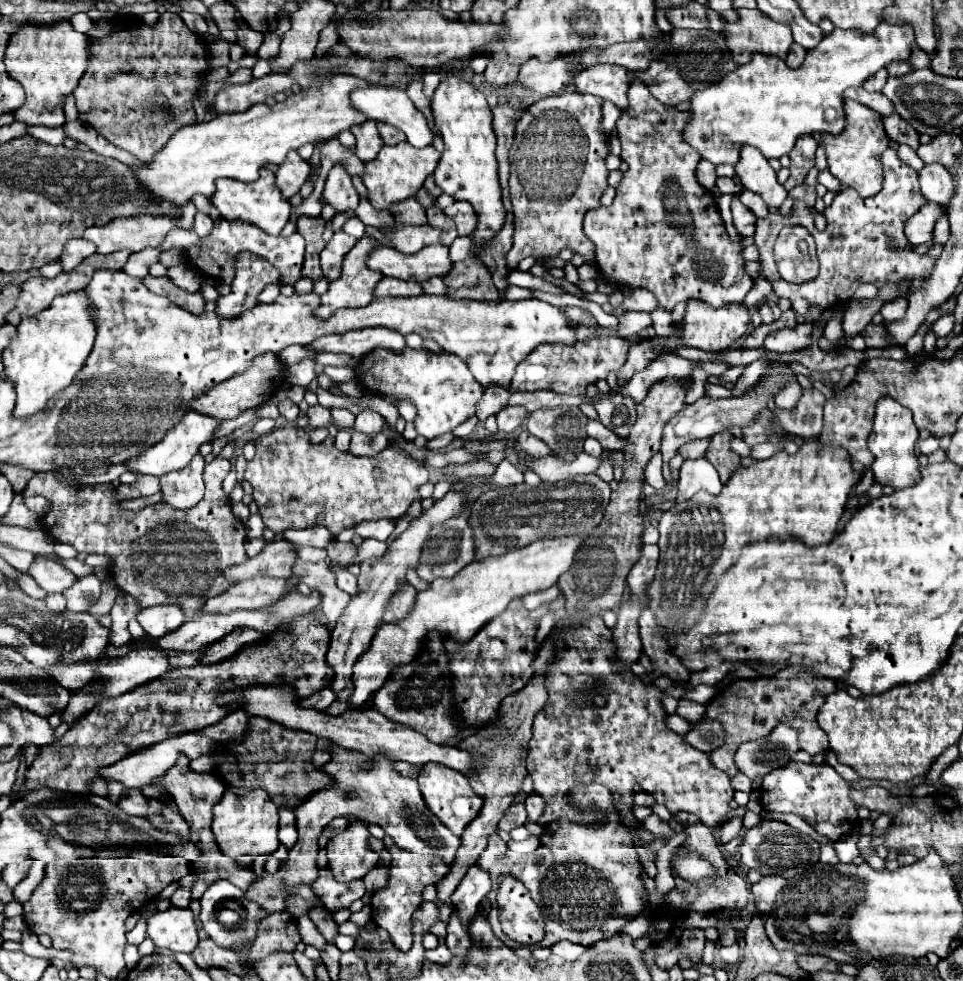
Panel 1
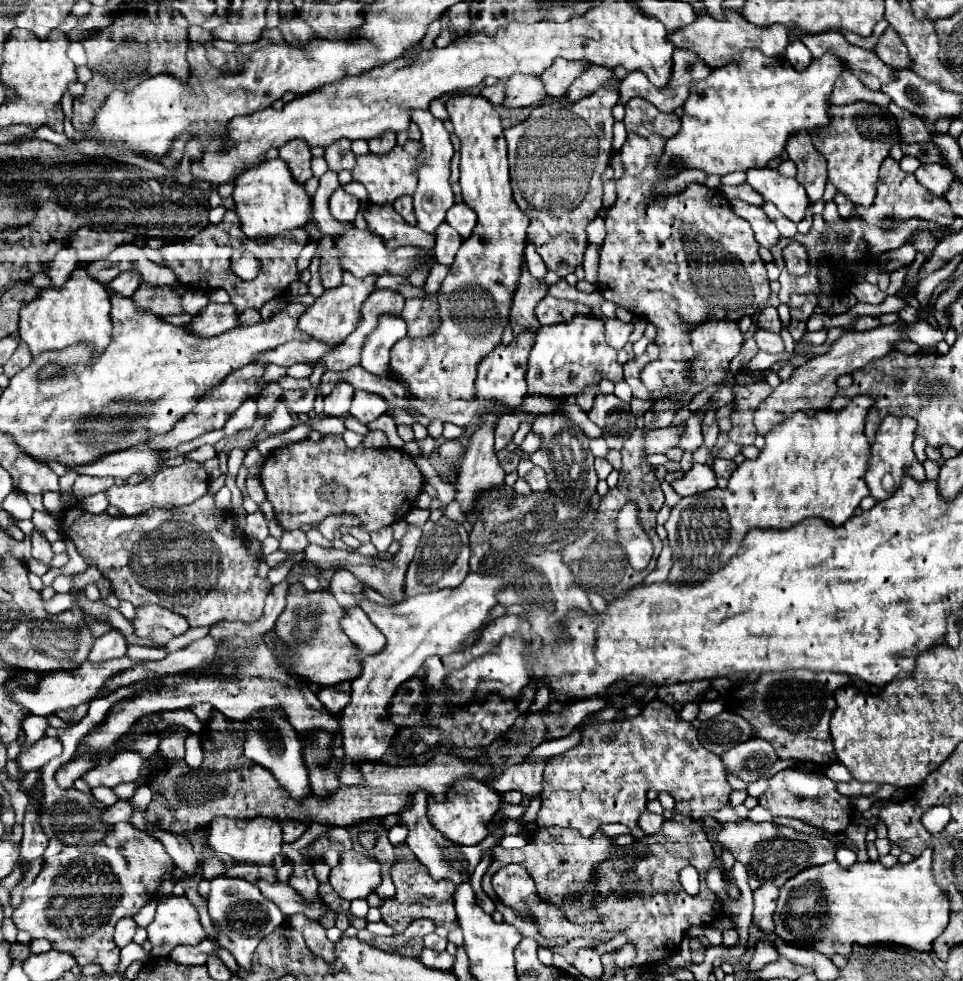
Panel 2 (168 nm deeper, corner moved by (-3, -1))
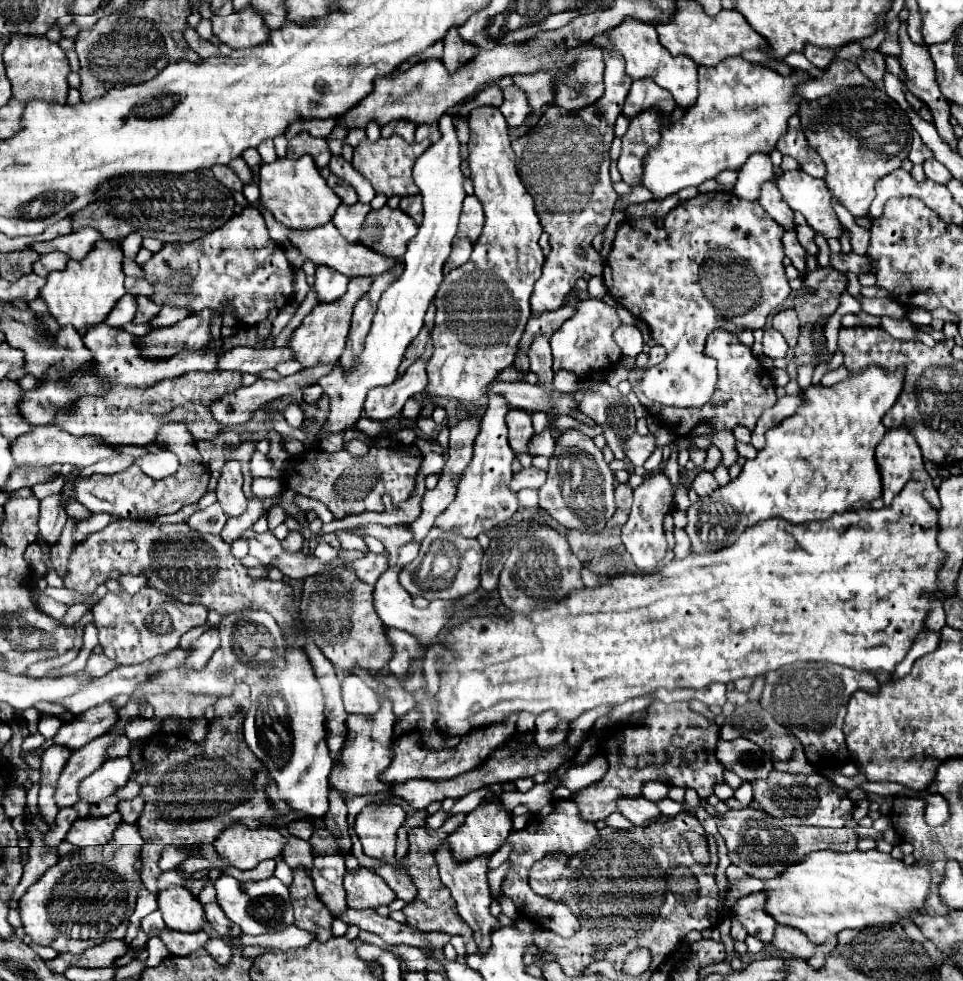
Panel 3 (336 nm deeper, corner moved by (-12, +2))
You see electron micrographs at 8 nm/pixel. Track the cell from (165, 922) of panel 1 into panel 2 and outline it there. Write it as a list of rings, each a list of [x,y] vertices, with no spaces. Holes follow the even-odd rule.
[[[170,896],[166,902],[160,902],[156,916],[146,930],[148,940],[152,942],[152,952],[158,958],[168,956],[168,952],[180,944],[196,946],[206,938],[196,908],[186,896]]]

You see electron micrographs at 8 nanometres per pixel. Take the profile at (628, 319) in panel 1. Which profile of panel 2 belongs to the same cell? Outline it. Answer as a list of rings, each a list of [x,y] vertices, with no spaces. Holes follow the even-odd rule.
[[[606,320],[605,338],[608,338],[608,344],[612,344],[612,348],[620,350],[620,348],[624,348],[624,344],[628,342],[632,330],[634,330],[634,324],[632,324],[632,322]]]

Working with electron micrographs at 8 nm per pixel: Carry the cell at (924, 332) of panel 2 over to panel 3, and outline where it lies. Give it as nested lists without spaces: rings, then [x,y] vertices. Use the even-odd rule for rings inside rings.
[[[881,317],[879,327],[883,331],[887,331],[891,337],[895,339],[915,339],[917,337],[917,329],[911,325],[911,321],[907,319],[891,319],[891,317]]]

